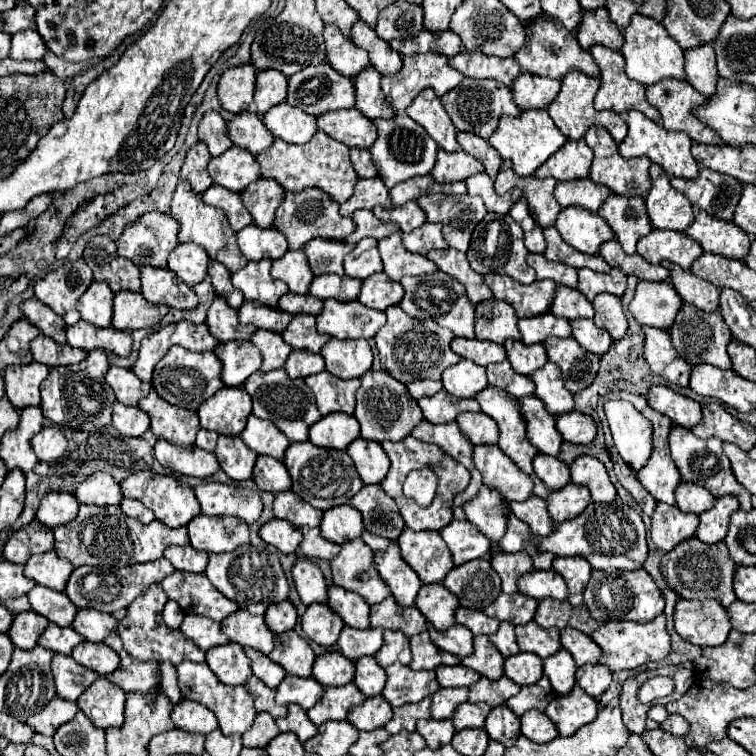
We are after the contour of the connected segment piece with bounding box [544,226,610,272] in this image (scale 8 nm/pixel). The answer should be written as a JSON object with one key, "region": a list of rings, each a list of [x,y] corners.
{"region":[[[554,226],[544,228],[544,236],[546,236],[546,242],[548,242],[544,256],[548,260],[564,262],[564,264],[568,264],[568,266],[572,266],[576,270],[580,270],[580,268],[592,268],[594,272],[608,272],[610,270],[610,266],[598,254],[596,256],[588,256],[584,252],[574,250],[570,244],[566,244],[560,238],[560,232]]]}

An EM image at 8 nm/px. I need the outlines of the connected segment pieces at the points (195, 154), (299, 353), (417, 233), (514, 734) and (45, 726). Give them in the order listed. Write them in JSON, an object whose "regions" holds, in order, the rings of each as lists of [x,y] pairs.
{"regions":[[[[204,142],[194,144],[186,152],[186,158],[184,158],[184,164],[182,164],[182,170],[180,170],[180,178],[188,180],[196,194],[204,194],[212,186],[212,178],[206,170],[208,162],[210,162],[210,152],[204,146]]],[[[292,350],[284,370],[290,378],[306,378],[324,370],[324,358],[308,350]]],[[[426,222],[420,228],[412,230],[410,234],[402,234],[404,246],[410,252],[418,252],[418,254],[428,254],[430,250],[436,248],[446,248],[446,240],[442,236],[442,226],[440,224],[432,224]]],[[[500,704],[490,710],[484,730],[488,732],[490,740],[496,740],[510,748],[520,736],[520,720],[506,704]]],[[[54,696],[48,702],[48,706],[42,712],[30,716],[26,720],[26,724],[32,726],[36,732],[40,732],[44,736],[52,736],[56,732],[56,728],[60,724],[70,722],[76,712],[78,712],[78,704],[76,702],[70,702],[70,700],[64,700],[60,696]]]]}

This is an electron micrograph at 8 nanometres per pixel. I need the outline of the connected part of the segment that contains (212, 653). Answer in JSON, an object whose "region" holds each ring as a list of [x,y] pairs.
{"region":[[[224,644],[210,648],[206,652],[206,664],[218,676],[220,682],[230,686],[244,684],[252,676],[248,656],[244,654],[244,648],[238,644]]]}

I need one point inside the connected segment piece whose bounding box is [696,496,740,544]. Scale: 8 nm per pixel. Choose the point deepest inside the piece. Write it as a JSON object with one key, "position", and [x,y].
{"position":[713,526]}

